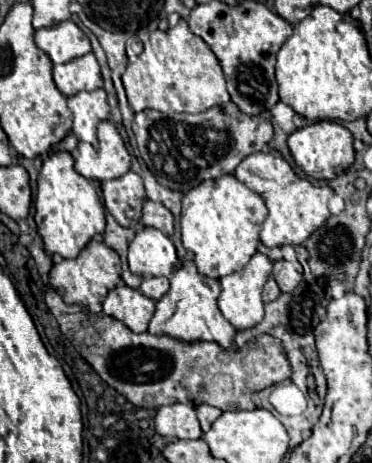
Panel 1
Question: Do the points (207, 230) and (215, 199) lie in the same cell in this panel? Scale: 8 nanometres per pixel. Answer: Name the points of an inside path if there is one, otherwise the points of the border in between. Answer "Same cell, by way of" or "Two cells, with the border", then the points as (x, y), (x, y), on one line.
Same cell, by way of (225, 219)

